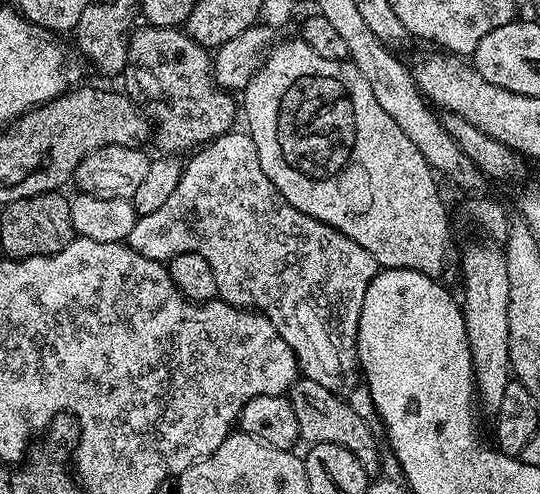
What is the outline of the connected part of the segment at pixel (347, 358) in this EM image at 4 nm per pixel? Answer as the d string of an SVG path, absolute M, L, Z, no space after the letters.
M231 130L225 132L223 136L211 140L209 144L197 151L199 153L188 164L185 163L179 184L169 195L168 202L164 203L160 210L155 210L146 215L139 215L138 220L132 226L132 234L128 243L130 247L135 248L140 254L144 254L144 258L152 258L163 262L169 262L176 254L199 252L208 262L208 266L212 266L212 274L216 274L218 296L228 304L237 304L240 308L257 310L262 315L267 316L274 329L278 331L278 335L284 338L284 342L288 342L288 346L297 356L301 375L305 379L324 386L324 390L332 390L339 394L349 393L350 389L355 387L360 380L358 366L360 310L364 306L368 286L372 282L372 278L378 275L380 266L376 262L376 258L372 254L368 254L368 250L364 250L364 246L360 246L352 238L337 232L332 226L328 226L324 222L296 210L296 206L289 204L284 198L284 194L280 194L280 190L276 190L276 186L270 181L268 174L264 174L264 170L260 166L260 154L256 154L256 142L252 142L249 131L238 131Z

